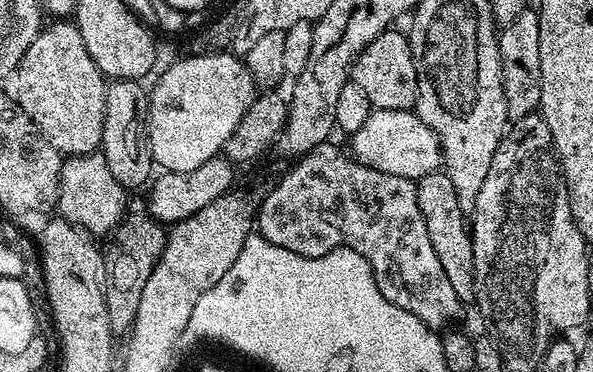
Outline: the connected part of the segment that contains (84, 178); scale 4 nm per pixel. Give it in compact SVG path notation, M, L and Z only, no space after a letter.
M98 155L63 162L58 217L95 245L102 246L118 234L128 217L129 200L129 194L114 183L106 163Z

